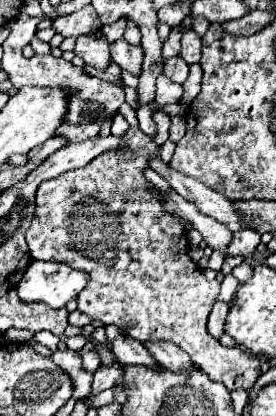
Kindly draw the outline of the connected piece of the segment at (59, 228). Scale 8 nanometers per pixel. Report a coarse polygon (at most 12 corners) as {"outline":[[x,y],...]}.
{"outline":[[140,128],[42,182],[34,260],[88,272],[78,310],[170,340],[250,390],[260,360],[206,332],[220,282],[144,178]]}

